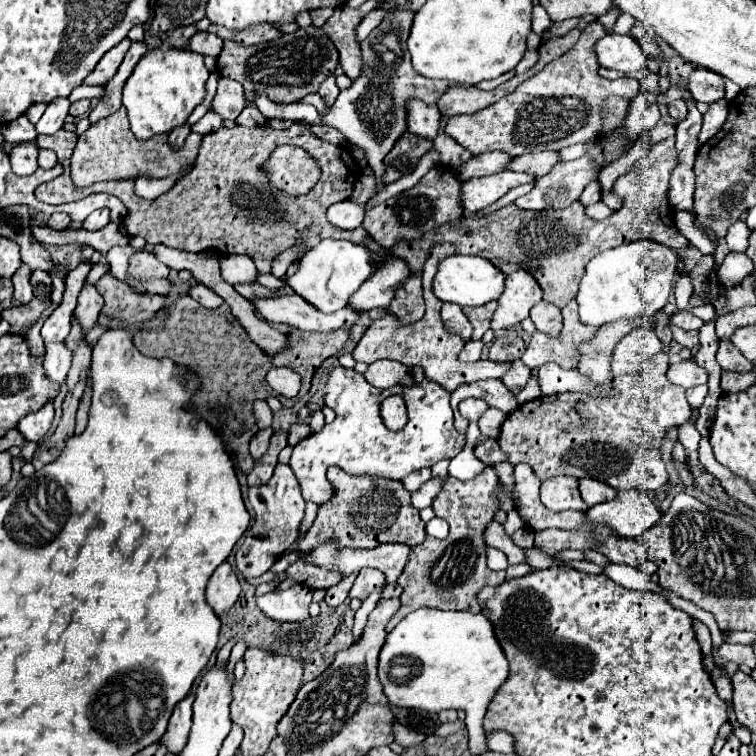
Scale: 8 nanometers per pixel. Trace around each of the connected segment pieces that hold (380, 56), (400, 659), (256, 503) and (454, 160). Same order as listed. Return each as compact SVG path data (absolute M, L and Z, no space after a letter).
M397 13L381 21L379 27L361 43L363 51L363 73L351 83L349 89L341 91L331 111L325 115L329 127L339 129L345 139L359 147L377 181L383 175L383 157L393 149L395 141L407 131L407 101L421 99L427 105L437 105L439 97L451 85L443 79L429 79L415 73L411 65L411 53L407 53L407 37L411 31L413 13Z
M423 607L409 613L387 635L379 655L379 681L393 707L423 709L439 713L443 709L463 709L467 713L469 749L475 755L487 751L483 717L497 689L509 677L509 661L495 637L491 619L483 613L441 611Z
M279 463L275 467L275 473L269 483L261 487L251 487L249 489L249 501L255 511L255 521L247 531L245 541L241 541L235 559L237 559L237 569L245 579L249 577L259 577L269 567L279 559L279 555L297 539L299 525L305 515L305 499L301 495L299 481L289 465Z
M439 133L439 135L433 139L433 149L439 153L441 163L447 165L447 167L453 167L453 169L465 165L465 163L473 157L467 149L463 149L459 143L455 143L455 141L453 141L449 135L445 135L445 133Z

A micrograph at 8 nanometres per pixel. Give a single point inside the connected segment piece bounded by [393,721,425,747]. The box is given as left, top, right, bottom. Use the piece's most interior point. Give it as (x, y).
(405, 738)

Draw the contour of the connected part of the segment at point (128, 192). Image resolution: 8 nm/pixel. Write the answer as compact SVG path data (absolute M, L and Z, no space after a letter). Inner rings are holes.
M235 125L231 129L221 127L219 131L213 131L203 137L199 155L191 167L189 173L185 173L165 195L149 201L133 193L133 181L107 181L97 182L91 187L75 187L71 181L69 171L69 159L77 145L77 135L65 129L59 129L55 135L39 135L37 145L45 149L53 149L57 153L57 159L63 161L63 175L39 185L35 189L35 197L43 203L59 205L83 199L91 193L111 193L119 197L129 213L125 217L125 227L129 235L143 237L149 245L165 243L169 247L201 253L203 249L213 249L219 255L229 253L243 253L249 255L257 271L261 275L271 273L271 261L275 255L283 253L285 249L293 247L295 243L303 243L307 249L315 247L321 239L347 239L353 243L363 243L367 231L363 227L353 231L343 231L333 227L325 219L325 211L329 205L337 201L345 201L351 197L353 185L362 170L357 161L351 157L351 153L345 147L331 145L319 137L315 137L311 131L307 131L301 125L293 125L285 131L275 131L269 125L261 127L241 127ZM289 144L307 149L321 165L321 179L317 185L301 197L287 197L279 191L275 191L261 169L273 147ZM311 225L311 233L303 239L299 239L299 233L303 227Z

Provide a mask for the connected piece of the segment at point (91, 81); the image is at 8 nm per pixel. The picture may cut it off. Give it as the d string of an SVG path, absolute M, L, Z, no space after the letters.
M123 39L119 45L115 45L115 49L111 49L111 53L107 53L107 57L103 57L103 61L99 61L99 65L95 67L95 73L89 73L87 75L87 85L105 85L115 73L117 73L117 67L121 65L127 49L131 47L131 39Z

